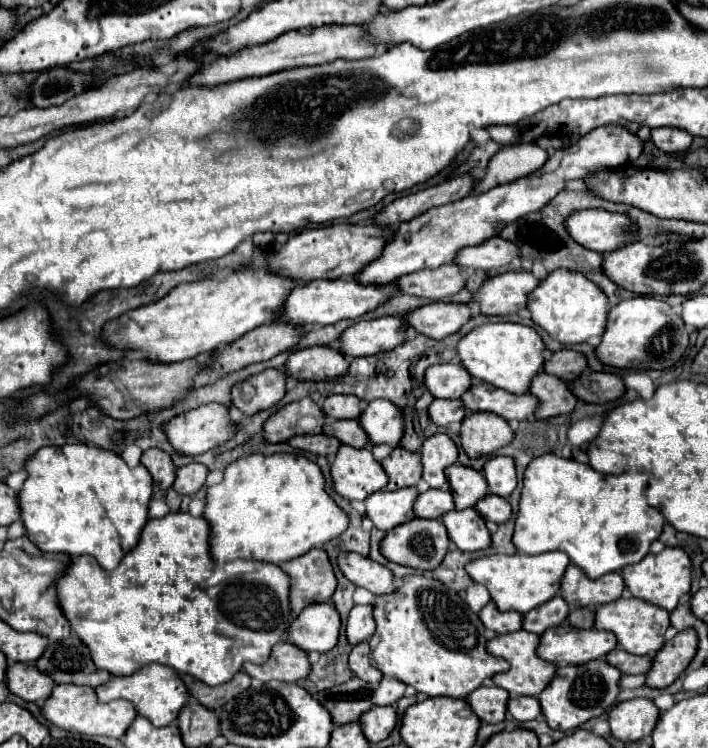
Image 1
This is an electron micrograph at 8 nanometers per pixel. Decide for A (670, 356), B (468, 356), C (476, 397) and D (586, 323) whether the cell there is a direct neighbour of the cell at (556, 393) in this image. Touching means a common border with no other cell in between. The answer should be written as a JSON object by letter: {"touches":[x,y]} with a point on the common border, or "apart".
{"A":"apart","B":{"touches":[533,378]},"C":{"touches":[537,404]},"D":"apart"}

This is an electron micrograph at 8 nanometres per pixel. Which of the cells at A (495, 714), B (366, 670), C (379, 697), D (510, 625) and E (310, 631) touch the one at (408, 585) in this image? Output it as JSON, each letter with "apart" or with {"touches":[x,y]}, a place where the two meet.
{"A":{"touches":[473,691]},"B":{"touches":[371,662]},"C":{"touches":[396,678]},"D":{"touches":[482,621]},"E":"apart"}

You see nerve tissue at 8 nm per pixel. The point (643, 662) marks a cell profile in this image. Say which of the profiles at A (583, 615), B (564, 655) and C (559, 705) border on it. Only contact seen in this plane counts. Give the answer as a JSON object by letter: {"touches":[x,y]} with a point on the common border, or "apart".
{"A":"apart","B":{"touches":[610,651]},"C":{"touches":[613,666]}}

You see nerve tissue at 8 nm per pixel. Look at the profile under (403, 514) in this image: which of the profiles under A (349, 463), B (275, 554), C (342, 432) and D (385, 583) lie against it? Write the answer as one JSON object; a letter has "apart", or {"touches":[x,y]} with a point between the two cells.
{"A":{"touches":[373,493]},"B":"apart","C":"apart","D":"apart"}

